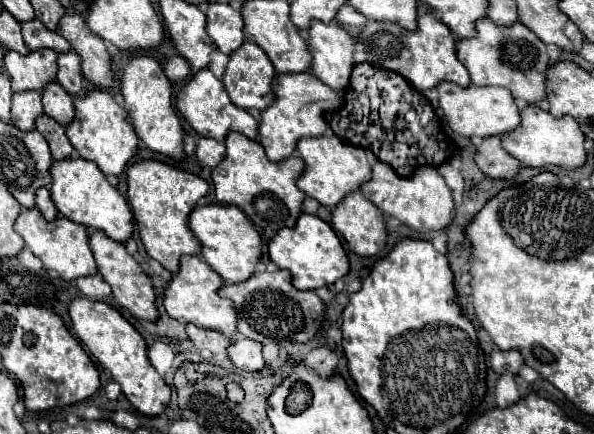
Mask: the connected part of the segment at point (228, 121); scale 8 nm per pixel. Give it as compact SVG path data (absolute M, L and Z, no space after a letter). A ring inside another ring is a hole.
M203 69L203 71L195 73L193 79L179 91L179 95L177 95L177 109L189 121L189 125L203 137L211 137L211 139L223 143L227 133L237 131L237 133L243 133L249 139L257 139L259 121L249 111L239 109L239 107L235 107L231 103L223 83L209 69Z

